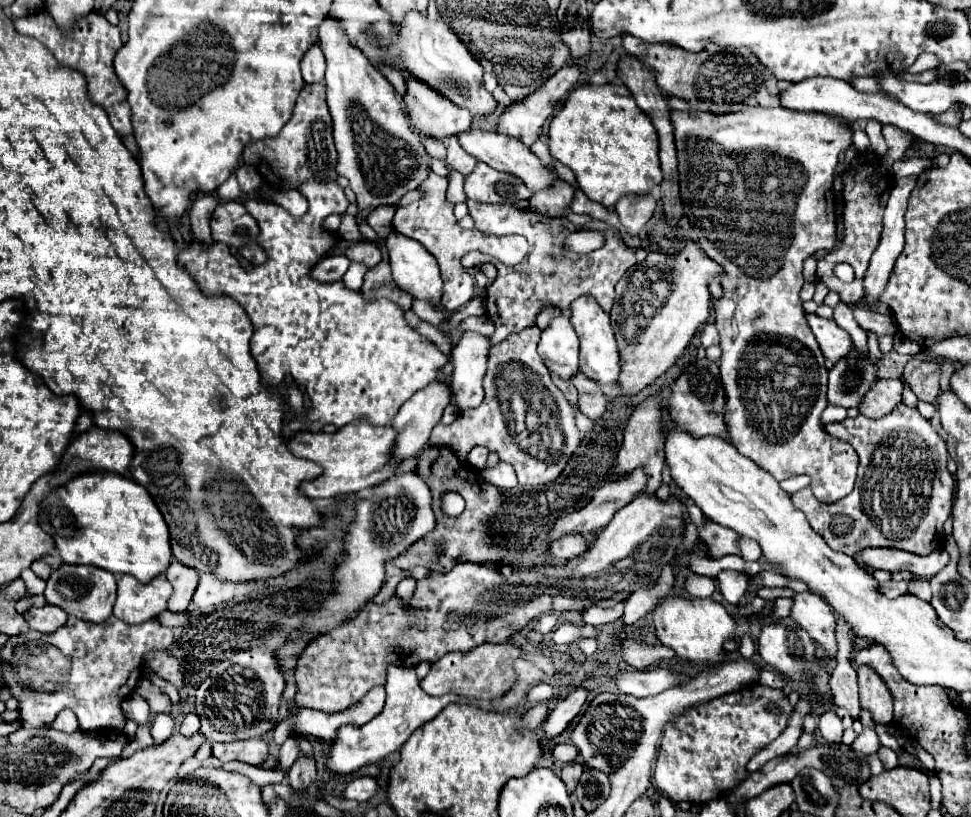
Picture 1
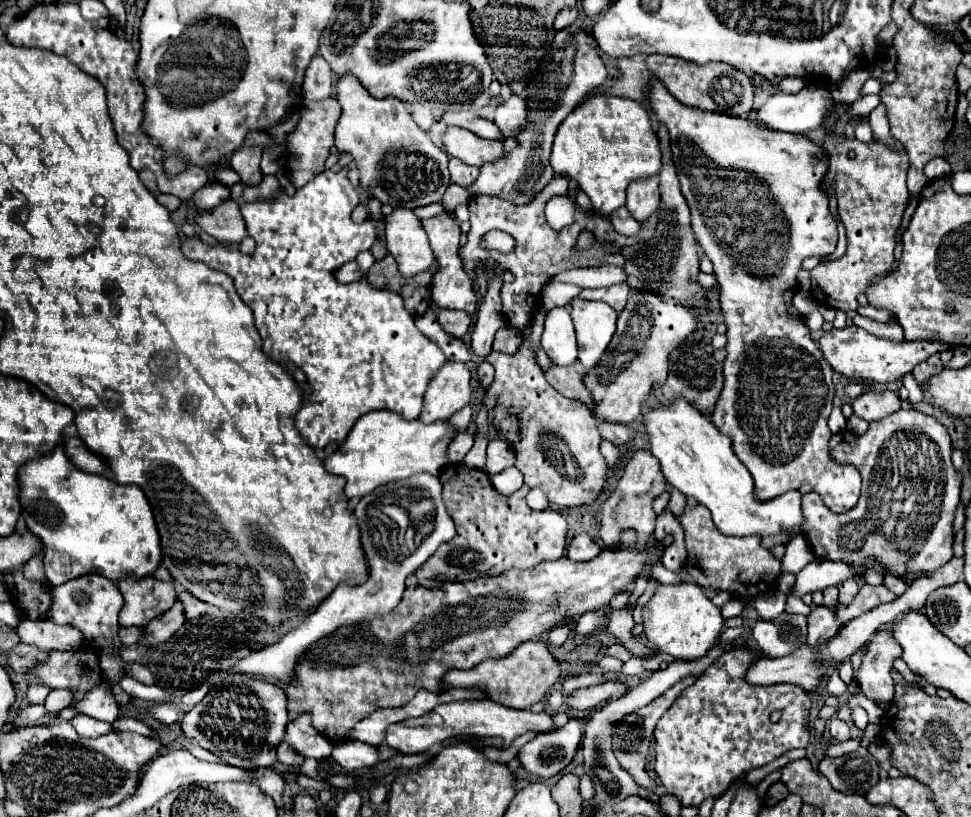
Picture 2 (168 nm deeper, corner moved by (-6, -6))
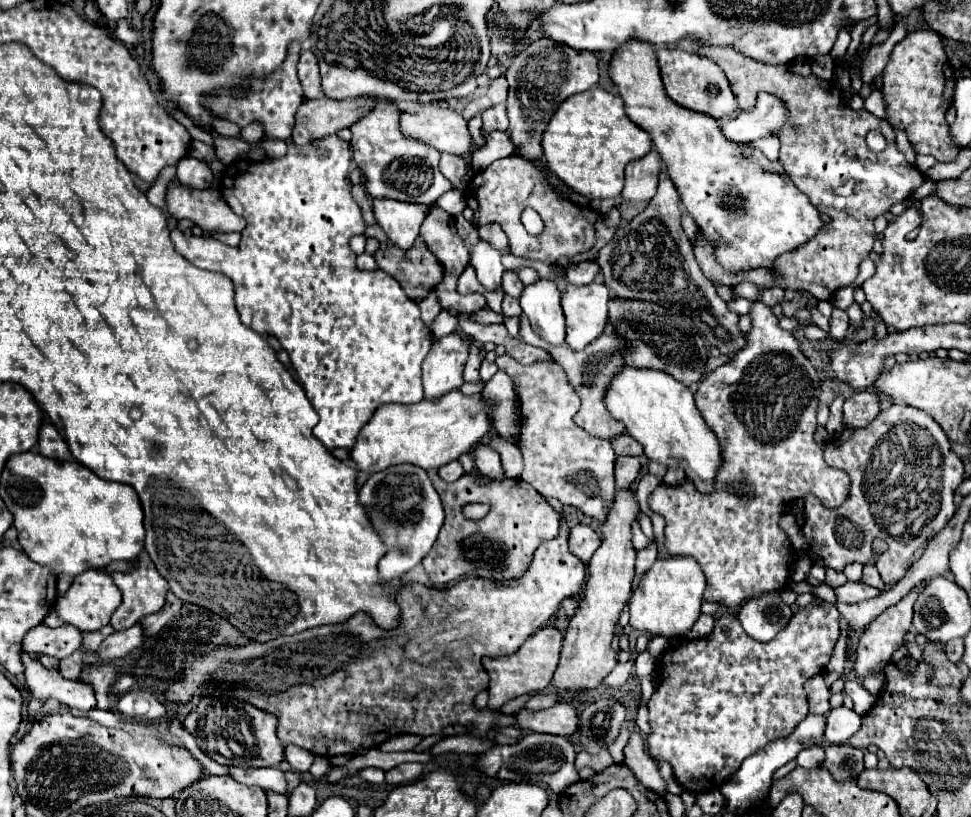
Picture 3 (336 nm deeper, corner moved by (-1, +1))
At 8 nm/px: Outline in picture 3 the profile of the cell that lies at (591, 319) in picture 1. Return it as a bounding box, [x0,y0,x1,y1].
[562,284,610,350]

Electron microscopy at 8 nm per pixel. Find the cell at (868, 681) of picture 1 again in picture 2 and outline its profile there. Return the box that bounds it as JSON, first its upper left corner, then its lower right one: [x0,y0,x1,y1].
[857,627,903,703]

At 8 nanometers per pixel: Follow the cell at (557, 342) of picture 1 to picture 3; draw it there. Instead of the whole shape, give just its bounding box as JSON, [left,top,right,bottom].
[520,280,566,346]

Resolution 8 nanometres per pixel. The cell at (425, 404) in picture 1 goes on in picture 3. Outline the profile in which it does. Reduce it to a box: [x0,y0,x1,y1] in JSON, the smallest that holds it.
[422,334,468,400]

